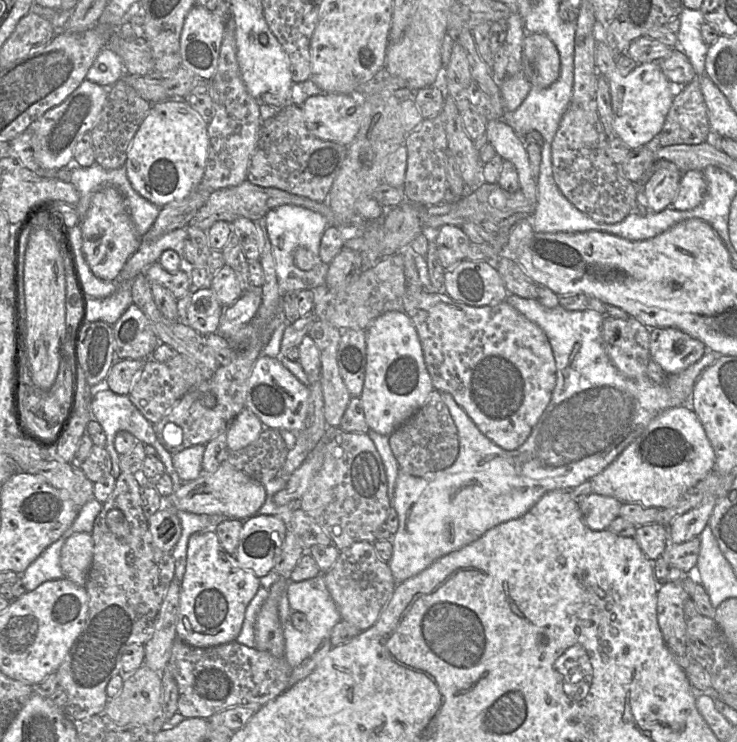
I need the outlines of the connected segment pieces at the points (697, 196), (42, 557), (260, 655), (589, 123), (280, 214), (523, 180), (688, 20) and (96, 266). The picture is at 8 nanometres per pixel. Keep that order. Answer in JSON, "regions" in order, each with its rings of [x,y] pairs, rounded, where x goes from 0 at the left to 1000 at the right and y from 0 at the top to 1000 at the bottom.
{"regions":[[[[936,229],[925,236],[921,255],[912,278],[928,284],[946,279],[955,268],[959,247],[953,230]]],[[[81,724],[66,735],[33,770],[30,779],[37,796],[49,794],[54,787],[87,778],[81,747],[91,724]]],[[[240,858],[227,900],[242,925],[242,960],[252,969],[284,969],[290,962],[330,949],[360,950],[395,926],[395,899],[385,884],[374,885],[320,863],[270,873]]],[[[810,137],[805,143],[775,143],[765,152],[749,191],[752,243],[763,261],[806,298],[834,302],[870,276],[863,248],[848,240],[822,206],[824,185],[814,163]]],[[[381,276],[366,283],[361,291],[362,313],[369,330],[373,349],[374,371],[380,398],[388,394],[407,392],[412,389],[436,392],[441,387],[446,356],[434,353],[422,364],[408,364],[400,357],[399,338],[406,333],[421,337],[429,349],[434,349],[434,326],[446,299],[437,288],[418,280],[403,276]]],[[[682,160],[665,162],[658,183],[673,206],[699,224],[706,256],[718,271],[729,275],[729,245],[722,236],[718,212],[707,183],[701,182]]],[[[927,11],[923,22],[923,38],[917,46],[920,62],[934,77],[947,102],[957,98],[958,74],[962,65],[953,49],[951,36],[957,30],[953,16]]],[[[145,252],[125,264],[110,301],[111,341],[126,369],[140,379],[159,380],[176,345],[186,338],[191,321],[172,282],[172,271],[156,253]]]]}

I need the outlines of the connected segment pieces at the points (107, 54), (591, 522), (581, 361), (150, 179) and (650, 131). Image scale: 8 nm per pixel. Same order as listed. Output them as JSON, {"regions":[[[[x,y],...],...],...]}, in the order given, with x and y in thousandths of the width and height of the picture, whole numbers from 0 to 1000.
{"regions":[[[[149,63],[140,65],[117,100],[117,108],[149,119],[171,100],[164,78]]],[[[802,664],[784,677],[792,705],[802,713],[817,716],[840,695],[844,677],[828,668]]],[[[689,396],[687,407],[692,410],[695,414],[697,414],[704,422],[707,422],[715,430],[727,435],[738,446],[745,458],[754,491],[754,518],[749,530],[749,535],[741,551],[731,563],[730,569],[725,574],[722,582],[714,592],[714,594],[701,605],[688,608],[673,600],[665,592],[662,592],[647,577],[647,574],[636,563],[632,555],[617,542],[615,535],[608,528],[597,528],[598,538],[608,549],[611,559],[620,577],[623,611],[617,623],[611,629],[604,631],[594,636],[581,637],[575,643],[558,642],[541,631],[536,654],[535,670],[531,681],[531,683],[533,683],[540,693],[541,710],[537,718],[535,721],[531,721],[533,745],[531,753],[526,757],[526,761],[536,782],[536,790],[564,776],[597,751],[607,748],[612,744],[616,744],[619,741],[623,741],[624,739],[646,729],[669,710],[680,705],[688,704],[691,701],[710,695],[742,663],[756,659],[775,659],[777,656],[782,656],[783,654],[788,654],[790,651],[801,647],[802,644],[817,636],[826,625],[829,625],[840,615],[840,612],[858,594],[860,594],[875,580],[875,577],[881,573],[881,570],[897,555],[913,549],[920,549],[932,544],[936,540],[942,519],[947,512],[948,507],[951,505],[951,503],[959,495],[966,492],[974,482],[973,477],[959,472],[948,487],[935,493],[929,499],[917,504],[906,504],[905,513],[900,519],[889,518],[885,516],[883,513],[859,512],[841,503],[836,497],[836,495],[830,491],[830,488],[828,487],[821,474],[815,453],[815,442],[820,431],[820,425],[806,418],[771,419],[763,415],[760,411],[754,412],[753,415],[742,415],[737,412],[729,403],[708,402],[697,396]]],[[[233,132],[206,140],[179,187],[171,230],[183,257],[223,279],[255,264],[274,244],[284,205],[282,167],[250,135]]],[[[822,57],[809,58],[806,80],[811,101],[818,101],[828,116],[832,175],[856,202],[862,202],[882,191],[898,175],[915,135],[913,119],[893,84],[867,86],[860,96],[844,101],[836,89],[837,78]]]]}

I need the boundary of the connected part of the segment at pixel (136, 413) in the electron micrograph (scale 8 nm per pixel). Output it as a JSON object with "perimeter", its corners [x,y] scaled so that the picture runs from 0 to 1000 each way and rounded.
{"perimeter":[[[140,518],[134,523],[126,524],[123,558],[125,562],[134,569],[144,585],[142,604],[152,620],[151,640],[159,648],[159,644],[166,636],[163,631],[161,612],[155,597],[157,585],[161,581],[174,581],[180,585],[187,594],[197,600],[205,600],[213,606],[214,615],[224,628],[224,636],[233,644],[236,663],[242,662],[250,650],[244,646],[235,627],[235,612],[231,611],[216,594],[209,573],[195,562],[190,553],[178,540],[175,532],[161,532],[155,530],[147,523],[145,518]]]}

